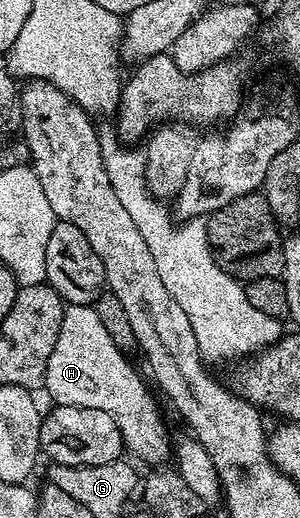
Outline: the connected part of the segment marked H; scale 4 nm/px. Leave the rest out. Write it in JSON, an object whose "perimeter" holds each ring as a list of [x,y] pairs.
{"perimeter":[[[67,304],[63,309],[61,330],[57,334],[57,346],[53,346],[53,354],[49,354],[45,389],[47,388],[55,404],[105,410],[121,430],[124,449],[128,453],[140,456],[145,463],[151,464],[147,466],[159,466],[166,456],[168,459],[172,455],[173,440],[172,437],[167,437],[167,428],[163,425],[163,416],[159,413],[158,402],[155,401],[156,393],[149,387],[146,379],[143,381],[139,377],[138,370],[127,359],[125,353],[113,342],[113,338],[109,338],[109,330],[105,330],[105,325],[102,324],[101,318],[97,318],[92,305]]]}

